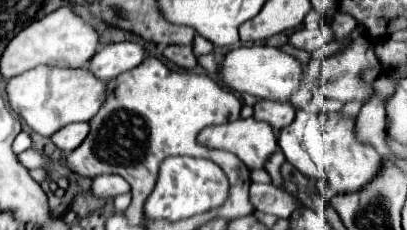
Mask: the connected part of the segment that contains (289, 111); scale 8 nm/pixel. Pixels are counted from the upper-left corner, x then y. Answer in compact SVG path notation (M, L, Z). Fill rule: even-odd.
M261 99L253 105L253 117L259 121L265 121L273 127L275 133L279 133L283 127L287 127L295 119L295 107L291 103L279 103L279 101L267 101Z

